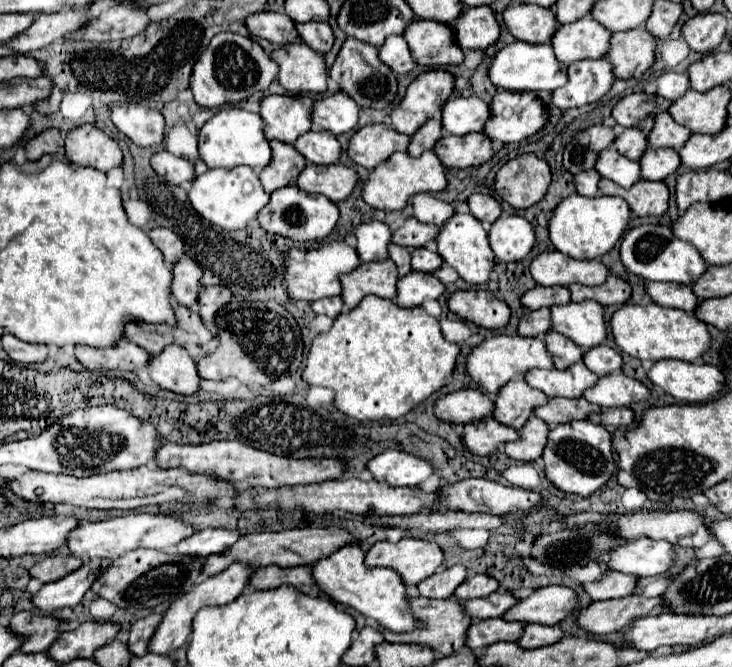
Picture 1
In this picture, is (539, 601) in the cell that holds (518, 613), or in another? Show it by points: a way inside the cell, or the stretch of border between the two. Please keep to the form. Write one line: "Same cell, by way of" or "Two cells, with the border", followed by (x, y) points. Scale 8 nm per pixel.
Same cell, by way of (521, 611)

